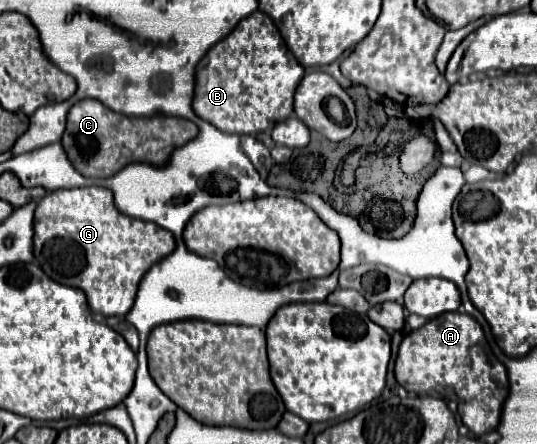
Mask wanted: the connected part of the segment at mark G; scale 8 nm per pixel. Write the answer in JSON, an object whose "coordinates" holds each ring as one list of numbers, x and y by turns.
{"coordinates":[[79,187,79,189,57,189,49,193,35,209,35,237,33,253,37,265,57,283,77,287,87,295,87,303,93,313,127,315,133,307,137,285,149,267,175,249,175,239,167,229,155,223,139,221,117,211,113,193,105,187]]}

